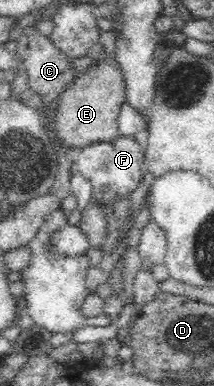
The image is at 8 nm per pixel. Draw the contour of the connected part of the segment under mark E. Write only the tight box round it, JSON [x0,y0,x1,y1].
[53,58,127,150]

